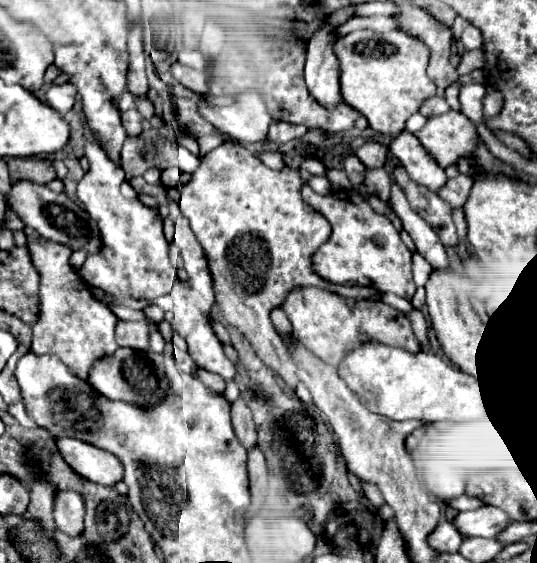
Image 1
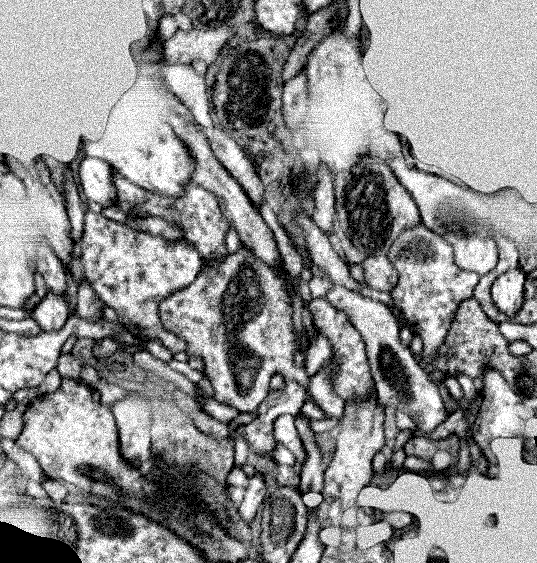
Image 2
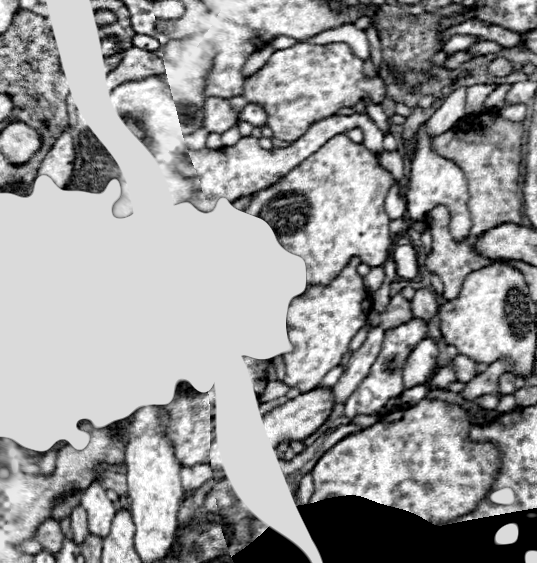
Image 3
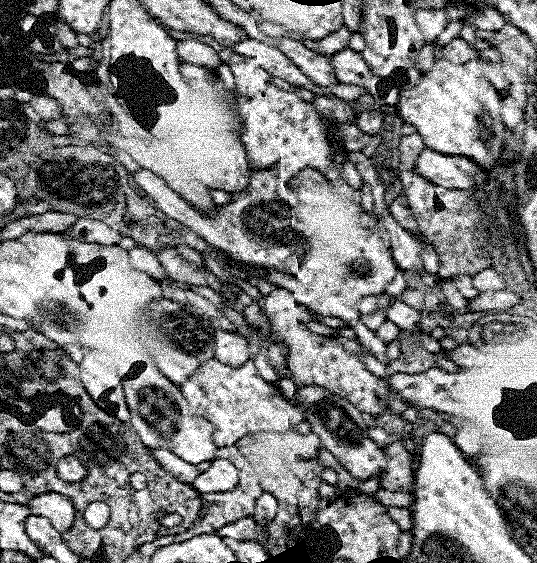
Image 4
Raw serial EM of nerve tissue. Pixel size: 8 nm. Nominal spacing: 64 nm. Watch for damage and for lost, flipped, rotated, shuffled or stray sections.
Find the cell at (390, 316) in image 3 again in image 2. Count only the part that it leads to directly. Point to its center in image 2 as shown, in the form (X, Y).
(89, 307)

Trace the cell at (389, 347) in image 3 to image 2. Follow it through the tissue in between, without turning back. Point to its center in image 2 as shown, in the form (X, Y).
(49, 266)

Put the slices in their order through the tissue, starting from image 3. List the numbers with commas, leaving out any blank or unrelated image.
3, 1, 4, 2

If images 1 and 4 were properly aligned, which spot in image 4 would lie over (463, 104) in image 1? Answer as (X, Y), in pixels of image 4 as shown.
(427, 31)

